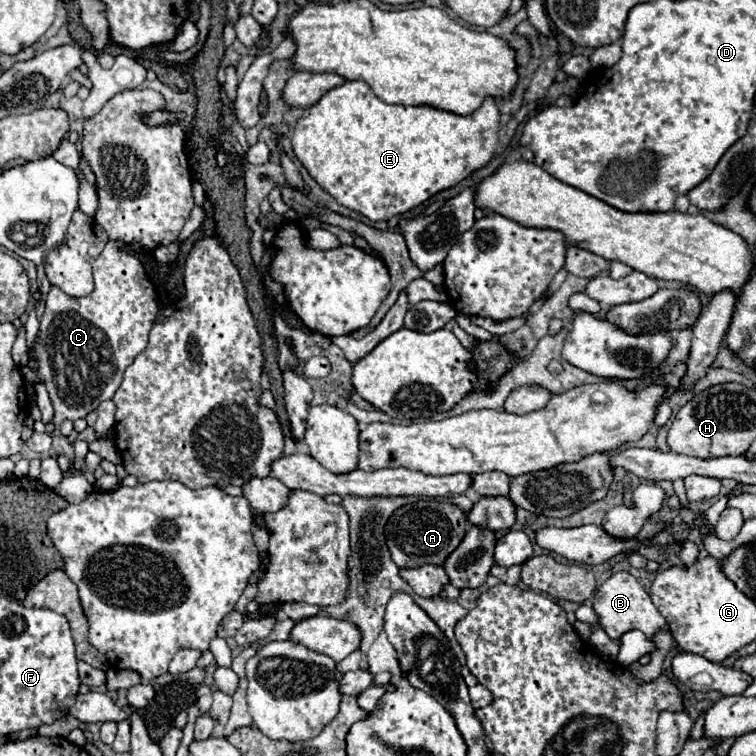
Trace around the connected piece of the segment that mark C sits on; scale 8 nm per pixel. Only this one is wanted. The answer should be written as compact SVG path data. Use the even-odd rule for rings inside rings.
M108 241L102 249L100 257L94 261L94 291L86 297L74 299L68 297L58 287L52 287L46 295L46 309L44 317L40 321L40 329L36 335L36 343L32 349L32 355L38 363L38 369L26 367L28 377L26 383L44 383L48 389L48 395L54 405L54 437L60 437L60 425L64 419L76 421L80 417L86 417L90 411L94 411L102 401L112 399L116 389L122 383L124 369L140 355L140 351L148 345L148 333L152 329L152 323L156 319L160 309L158 305L158 292L153 281L146 275L146 269L142 261L128 251L124 251L122 241Z

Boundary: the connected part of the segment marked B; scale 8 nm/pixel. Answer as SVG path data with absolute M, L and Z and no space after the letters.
M618 571L614 573L608 581L604 581L594 595L594 603L592 603L596 615L598 615L598 625L608 633L610 639L620 641L620 635L630 631L630 629L640 629L644 631L650 639L654 637L656 631L666 629L666 619L660 615L660 611L654 607L650 595L646 593L646 589L640 585L640 581L630 575L628 571Z

